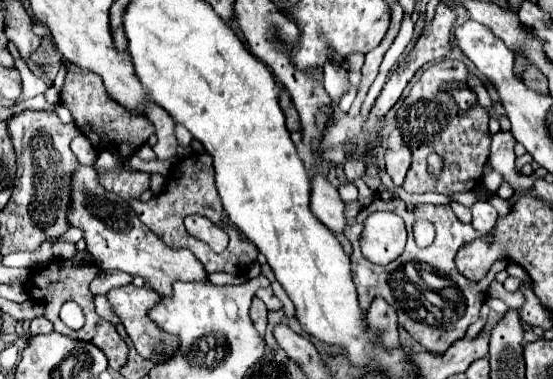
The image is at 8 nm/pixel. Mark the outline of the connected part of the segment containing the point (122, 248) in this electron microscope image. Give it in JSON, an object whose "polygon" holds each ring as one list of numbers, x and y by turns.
{"polygon":[[77,166,71,176,71,198,67,210,69,226,83,230,87,252,95,258,99,270,123,270,131,276,141,276,159,294,171,294,175,280,207,280,207,272,201,262,189,250,169,250,163,242,147,230,129,208,127,200,105,190,99,184,97,170,93,166]]}

